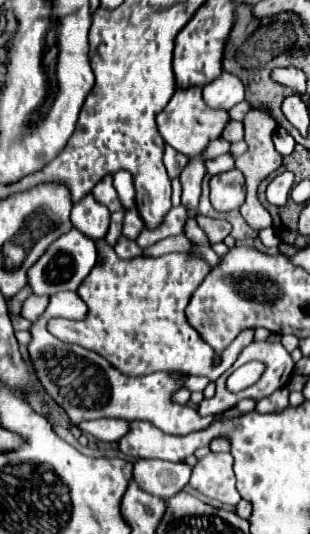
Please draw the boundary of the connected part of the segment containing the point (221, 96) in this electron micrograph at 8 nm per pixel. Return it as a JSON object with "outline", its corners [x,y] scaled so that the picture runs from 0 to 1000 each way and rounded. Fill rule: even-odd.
{"outline":[[[713,137],[694,152],[681,152],[674,159],[655,163],[655,189],[681,204],[732,208],[790,185],[784,174],[790,174],[790,163],[784,163],[777,148],[765,148],[758,140],[739,140],[739,137]]]}

